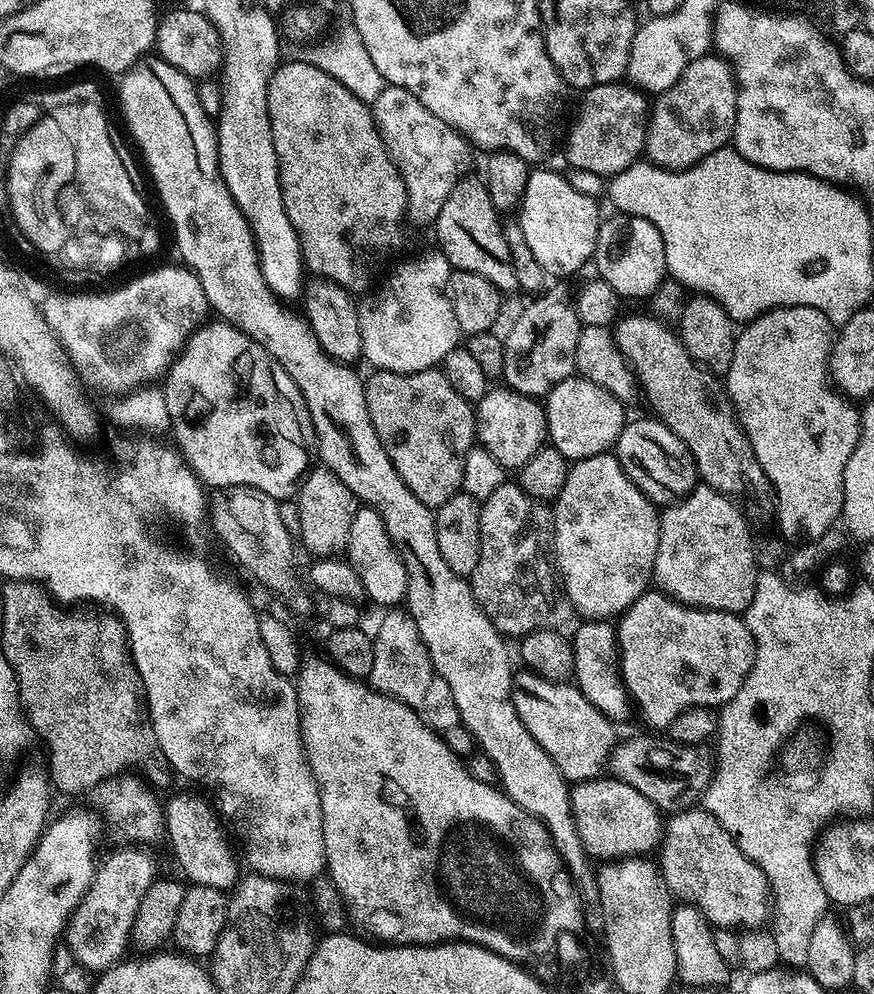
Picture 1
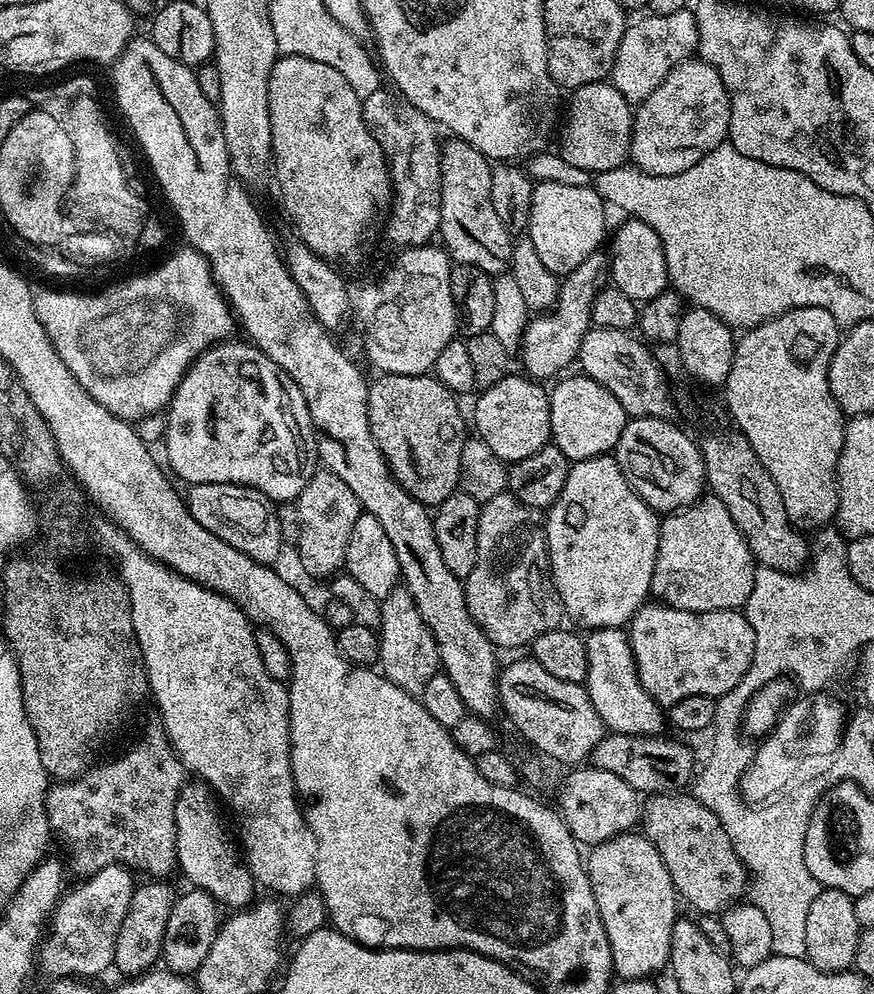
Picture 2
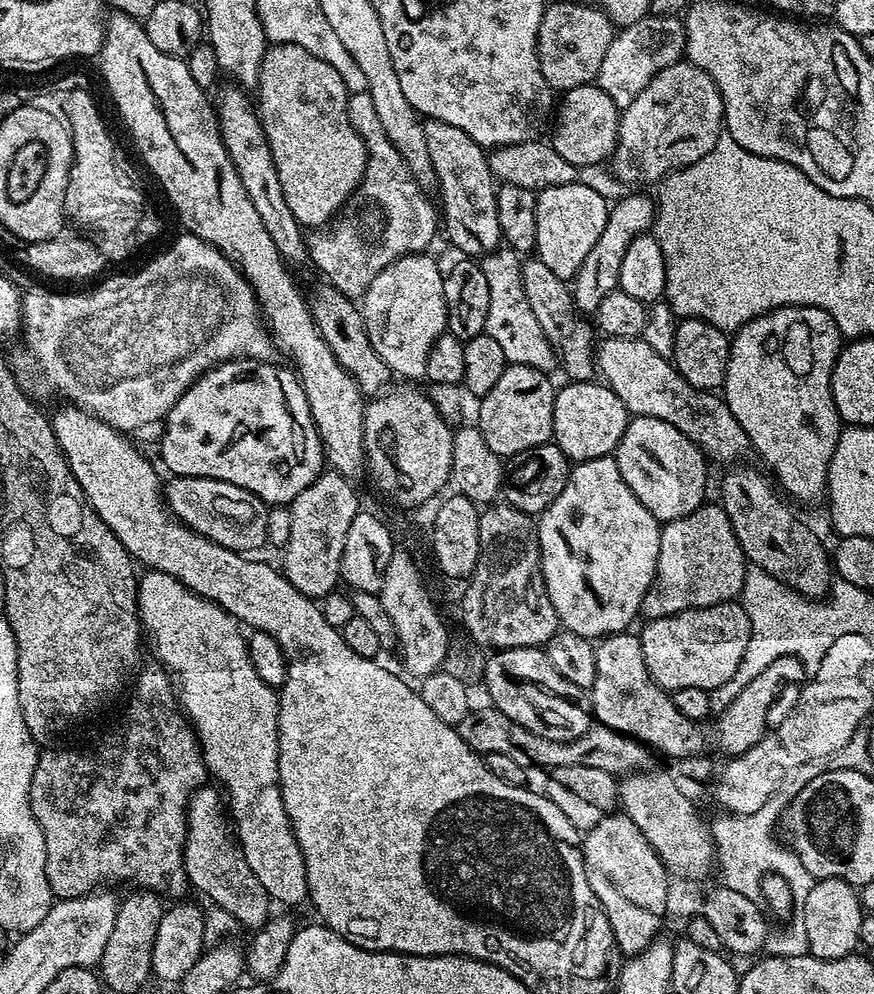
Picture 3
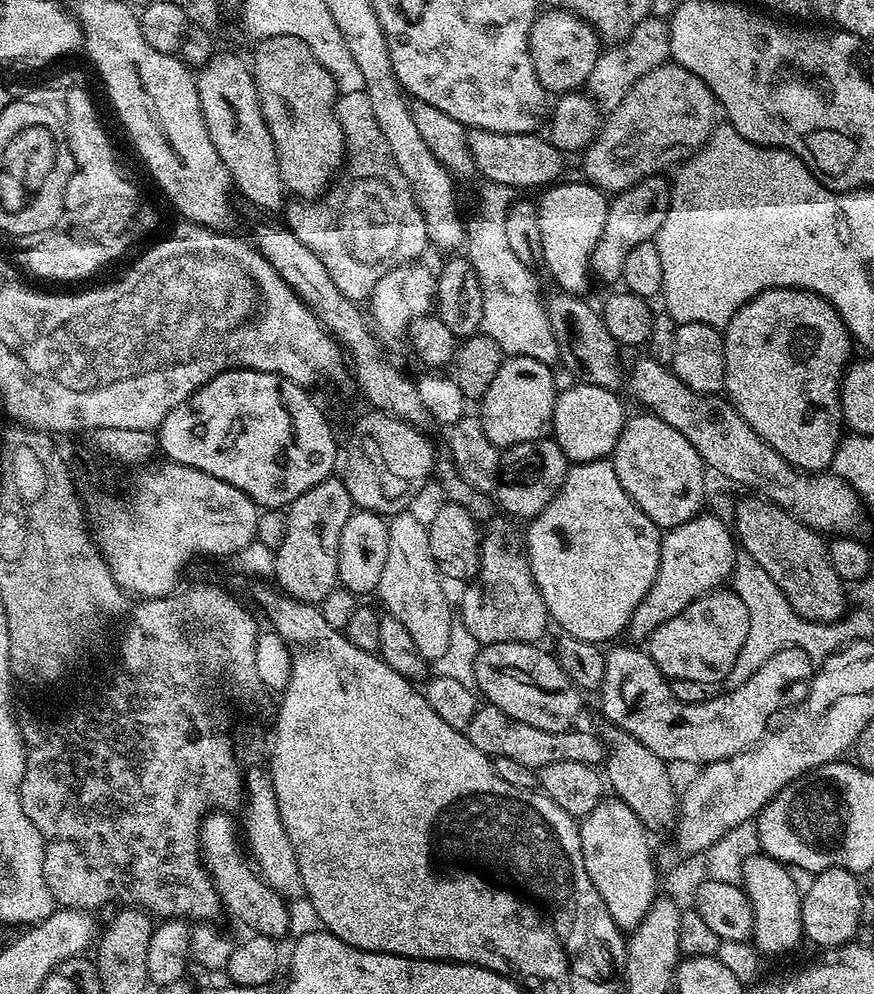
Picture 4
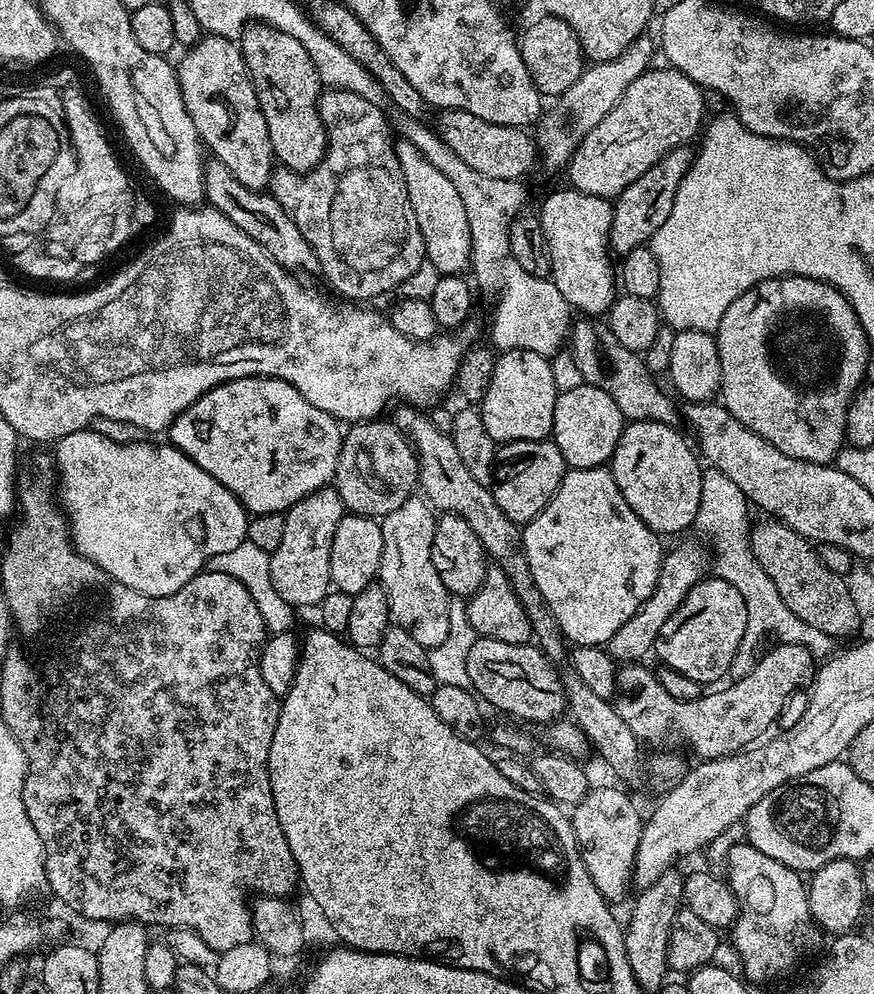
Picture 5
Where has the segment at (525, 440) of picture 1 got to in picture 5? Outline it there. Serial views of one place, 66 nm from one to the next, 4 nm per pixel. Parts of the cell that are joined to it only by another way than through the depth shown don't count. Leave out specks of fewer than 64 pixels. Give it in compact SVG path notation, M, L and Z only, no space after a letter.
M510 349L497 355L494 378L490 378L490 386L478 404L486 434L490 434L497 445L503 446L515 440L547 440L551 437L558 395L551 364L549 357L530 349Z

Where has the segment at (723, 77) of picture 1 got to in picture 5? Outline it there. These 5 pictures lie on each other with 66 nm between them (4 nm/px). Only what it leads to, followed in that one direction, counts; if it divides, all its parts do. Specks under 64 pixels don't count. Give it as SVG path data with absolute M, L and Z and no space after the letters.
M649 67L647 72L634 78L614 110L610 110L590 134L581 138L566 169L567 183L577 192L605 198L620 196L634 178L646 174L646 170L671 148L691 145L691 140L695 141L701 135L705 127L705 93L700 85L676 68L656 67Z

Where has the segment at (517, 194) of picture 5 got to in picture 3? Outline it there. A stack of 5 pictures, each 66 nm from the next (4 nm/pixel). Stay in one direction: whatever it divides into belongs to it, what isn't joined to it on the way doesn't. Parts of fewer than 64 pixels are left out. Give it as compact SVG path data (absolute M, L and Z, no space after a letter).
M509 248L498 250L481 259L480 265L486 275L490 297L484 334L501 347L509 364L530 365L550 374L559 367L559 357L538 325L526 292L522 289L521 263L519 255Z

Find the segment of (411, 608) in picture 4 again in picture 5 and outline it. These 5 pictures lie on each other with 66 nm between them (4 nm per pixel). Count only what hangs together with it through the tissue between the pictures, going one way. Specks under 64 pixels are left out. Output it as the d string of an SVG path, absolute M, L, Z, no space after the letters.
M420 498L402 502L398 510L380 520L382 562L378 583L388 599L388 615L426 649L442 645L450 625L450 593L434 570L432 557L436 522L433 509Z

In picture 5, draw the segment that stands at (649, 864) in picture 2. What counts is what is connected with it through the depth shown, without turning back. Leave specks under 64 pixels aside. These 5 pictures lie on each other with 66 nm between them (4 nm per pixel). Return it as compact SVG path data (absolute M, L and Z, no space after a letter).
M612 786L591 787L586 798L573 807L570 819L580 857L598 890L609 902L620 900L630 888L644 816L635 802Z

